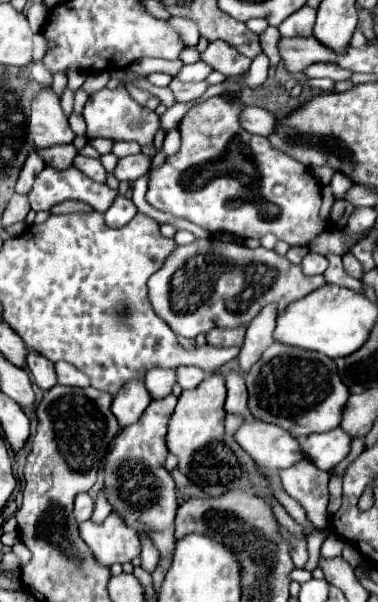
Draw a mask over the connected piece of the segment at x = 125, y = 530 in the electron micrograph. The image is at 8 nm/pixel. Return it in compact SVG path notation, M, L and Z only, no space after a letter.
M113 512L101 526L93 524L91 520L83 522L79 532L101 566L111 566L115 562L125 564L141 554L137 530L125 526L125 522L121 522L121 518L117 518Z

